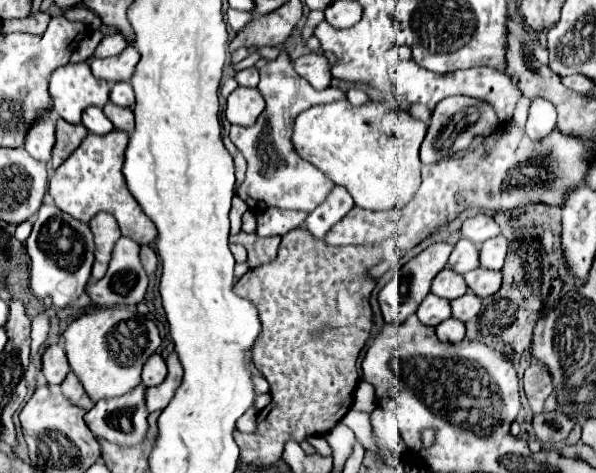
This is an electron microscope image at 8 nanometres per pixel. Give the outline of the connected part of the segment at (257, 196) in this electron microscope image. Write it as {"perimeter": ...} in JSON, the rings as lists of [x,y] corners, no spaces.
{"perimeter":[[[285,49],[279,51],[277,59],[267,61],[267,65],[259,69],[259,77],[261,79],[257,89],[261,91],[267,103],[265,111],[259,115],[255,125],[251,127],[231,125],[229,133],[235,147],[247,159],[247,177],[243,185],[237,189],[237,197],[241,197],[251,211],[255,211],[255,201],[263,201],[267,207],[313,211],[319,205],[319,201],[325,201],[335,183],[319,169],[315,169],[315,165],[311,165],[309,161],[301,159],[295,153],[295,147],[291,145],[293,123],[299,111],[305,111],[313,105],[325,105],[345,99],[345,93],[335,87],[329,87],[325,91],[315,91],[303,77],[295,73],[293,61],[289,59]]]}

